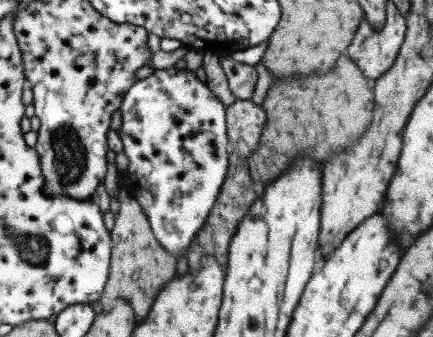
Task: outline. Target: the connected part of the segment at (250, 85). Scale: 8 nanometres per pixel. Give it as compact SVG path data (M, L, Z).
M228 55L220 57L219 63L225 74L229 91L237 99L249 99L257 79L255 68L252 65L237 62Z

